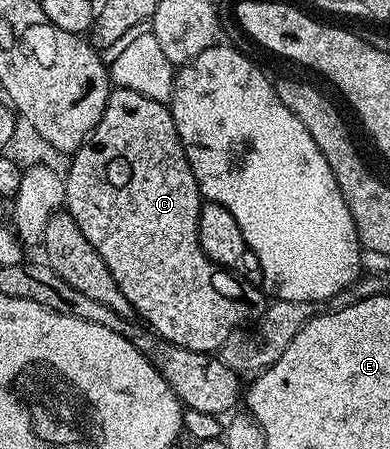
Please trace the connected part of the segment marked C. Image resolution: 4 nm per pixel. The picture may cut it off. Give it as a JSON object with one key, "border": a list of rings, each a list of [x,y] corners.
{"border":[[[128,88],[111,89],[108,104],[100,116],[100,124],[96,124],[94,131],[86,137],[86,143],[79,150],[74,151],[69,162],[70,171],[65,171],[64,174],[66,183],[65,209],[72,216],[72,220],[76,220],[76,224],[80,224],[80,232],[84,232],[88,244],[92,244],[92,248],[96,248],[96,252],[100,252],[100,260],[104,260],[104,264],[108,264],[108,272],[112,272],[112,280],[116,280],[116,284],[120,284],[120,292],[124,292],[131,311],[135,315],[138,313],[139,316],[137,315],[137,317],[163,342],[171,342],[189,350],[221,351],[224,340],[228,340],[230,333],[245,323],[242,321],[245,320],[246,313],[253,306],[259,305],[258,307],[261,307],[263,305],[264,294],[257,285],[254,285],[255,287],[250,286],[246,290],[245,284],[240,279],[233,278],[232,275],[234,274],[229,269],[218,266],[202,251],[200,236],[198,235],[198,221],[200,220],[204,199],[198,191],[196,176],[186,159],[182,141],[176,132],[176,124],[170,115],[169,105],[156,100],[148,100],[148,96],[140,96],[140,92],[132,92]]]}

